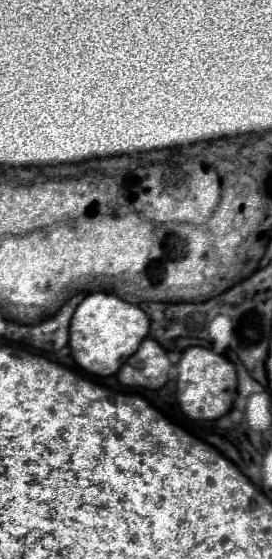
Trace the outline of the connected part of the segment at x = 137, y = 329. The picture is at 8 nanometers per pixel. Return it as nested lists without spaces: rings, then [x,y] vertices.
[[[92,292],[76,308],[70,322],[70,350],[74,360],[96,376],[112,376],[138,350],[150,330],[146,314],[114,294]]]

